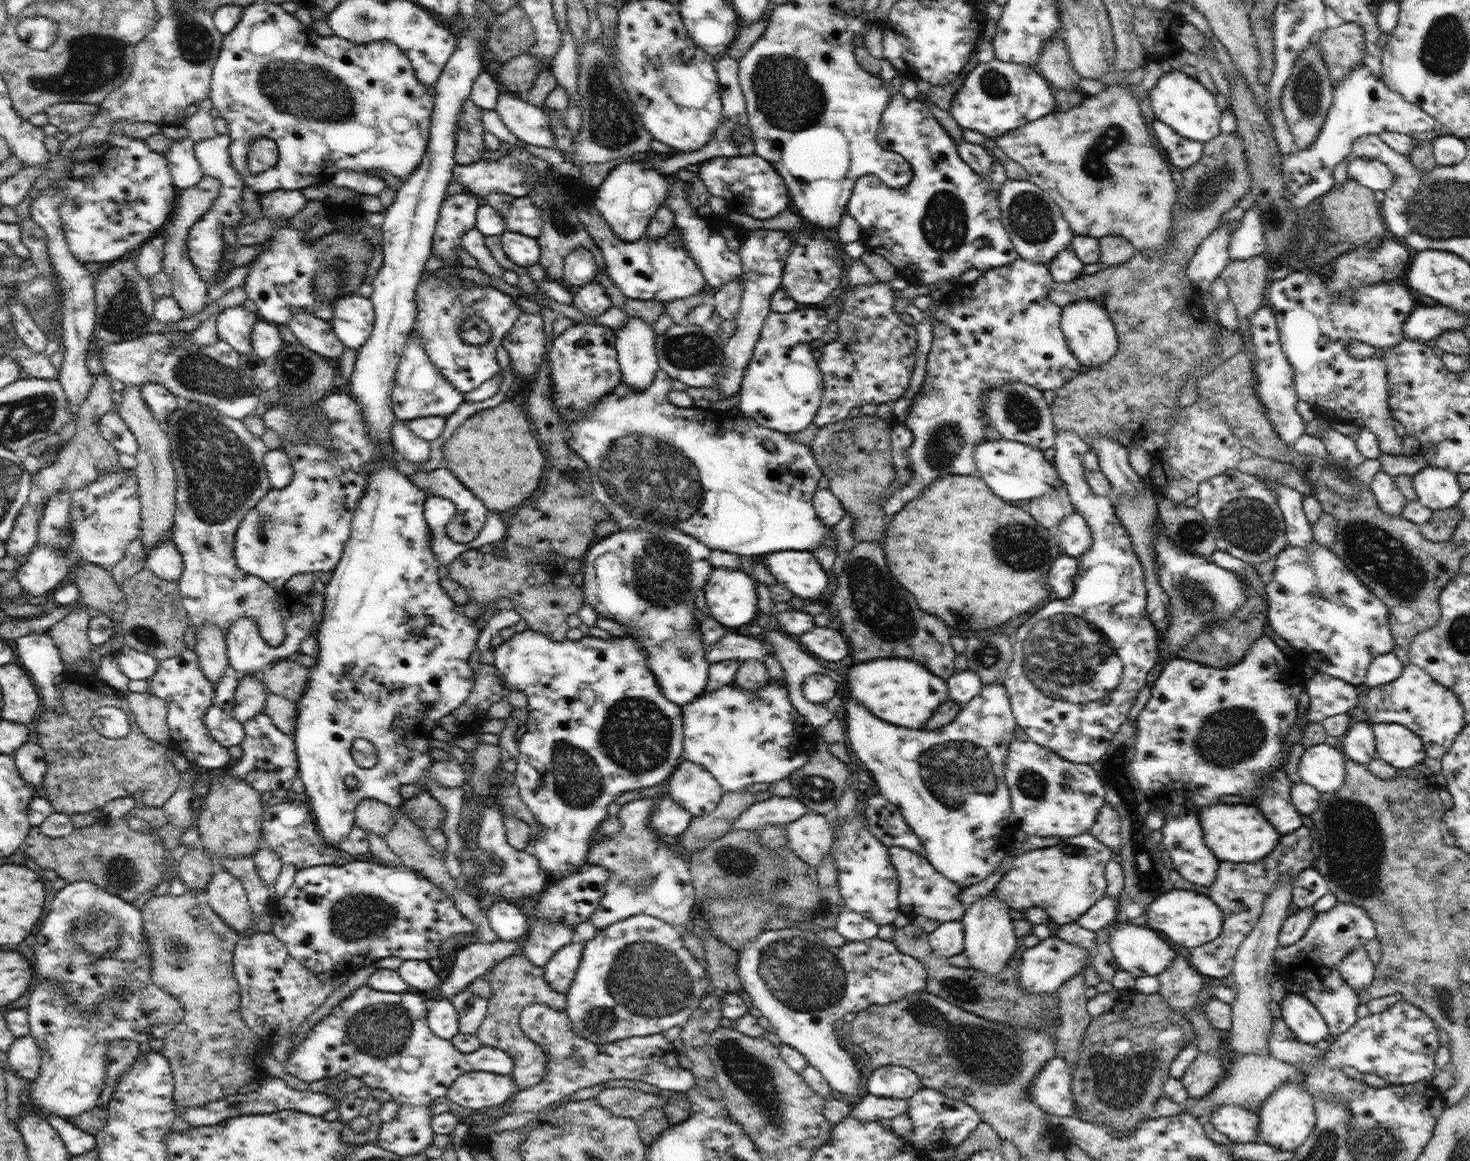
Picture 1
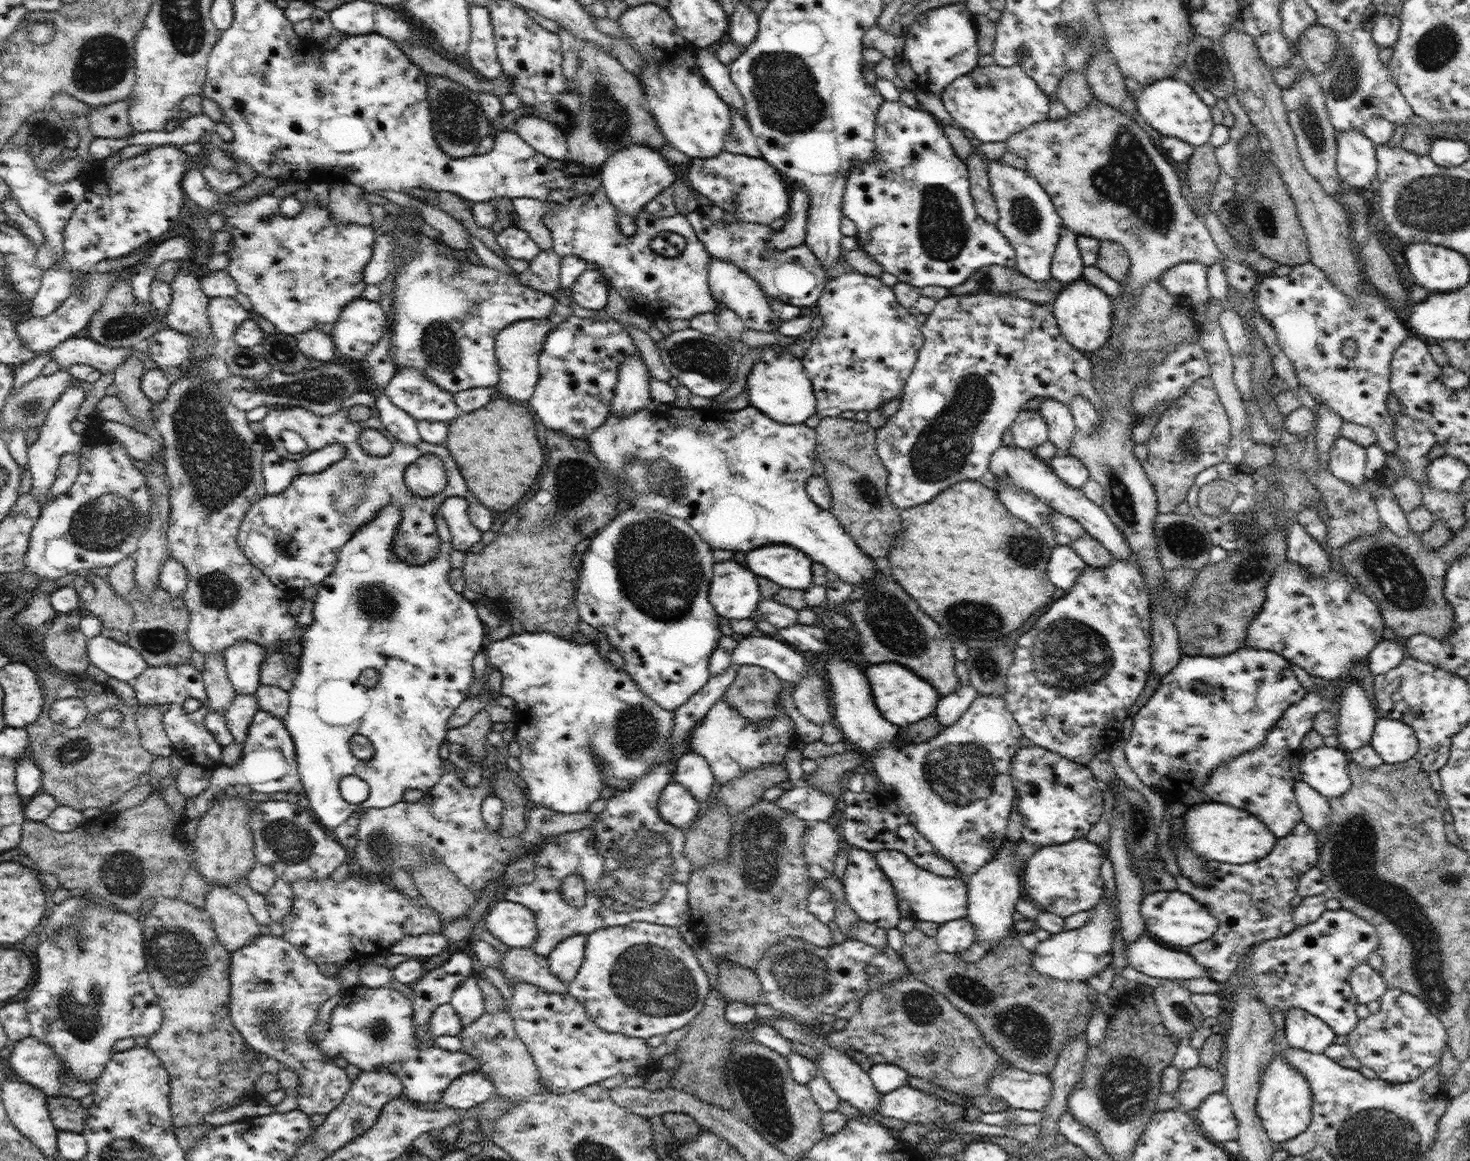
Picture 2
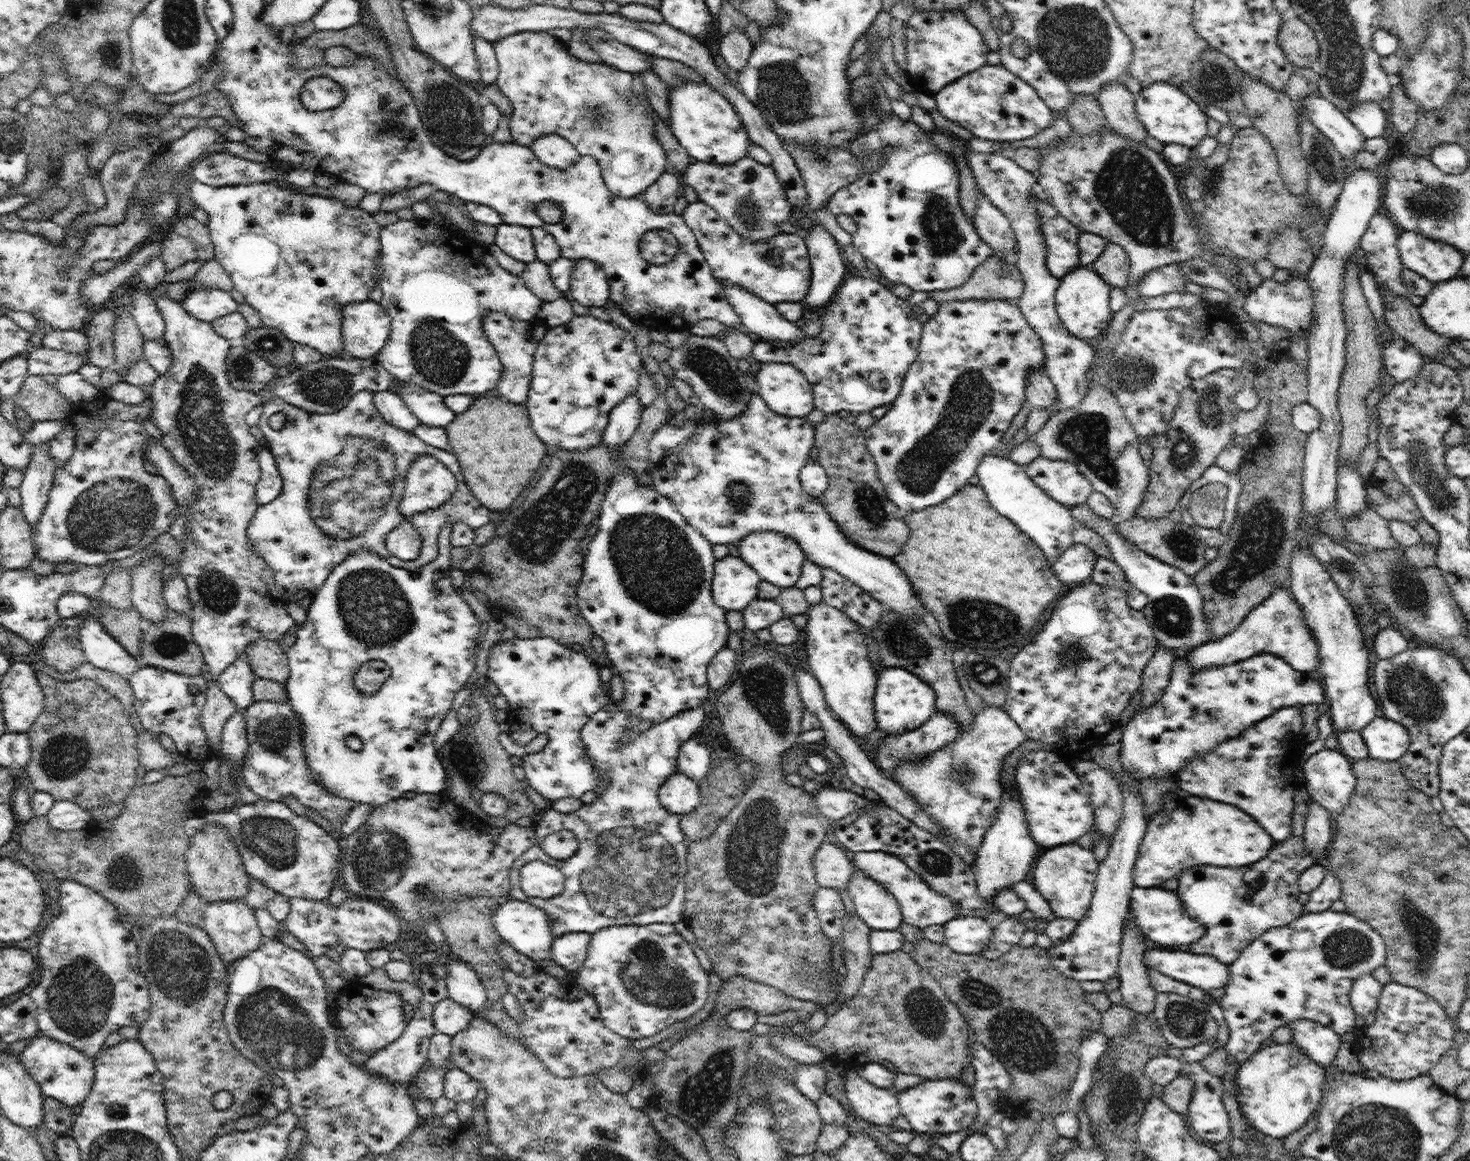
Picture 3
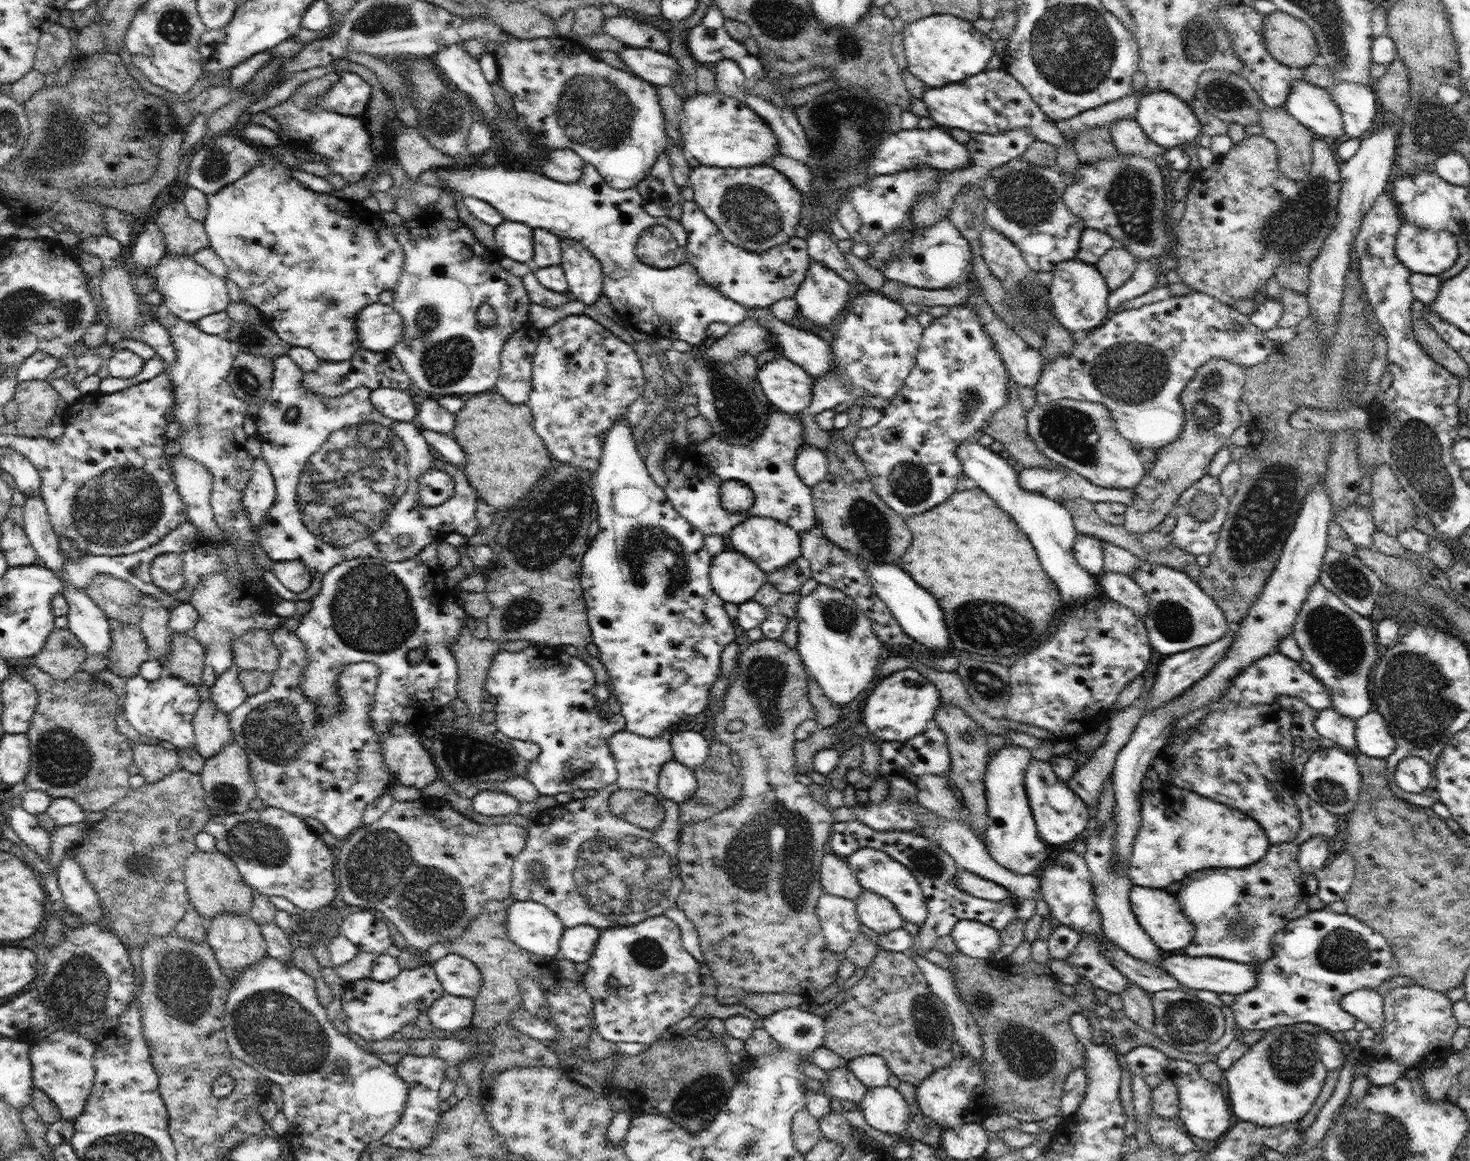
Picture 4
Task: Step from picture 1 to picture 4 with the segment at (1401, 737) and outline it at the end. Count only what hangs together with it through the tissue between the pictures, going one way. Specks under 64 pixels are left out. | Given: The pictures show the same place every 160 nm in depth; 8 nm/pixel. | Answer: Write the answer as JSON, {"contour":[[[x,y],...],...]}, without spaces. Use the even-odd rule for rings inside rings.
{"contour":[[[1377,710],[1356,720],[1355,735],[1356,752],[1371,758],[1388,759],[1396,749],[1396,740],[1388,730],[1384,717]]]}

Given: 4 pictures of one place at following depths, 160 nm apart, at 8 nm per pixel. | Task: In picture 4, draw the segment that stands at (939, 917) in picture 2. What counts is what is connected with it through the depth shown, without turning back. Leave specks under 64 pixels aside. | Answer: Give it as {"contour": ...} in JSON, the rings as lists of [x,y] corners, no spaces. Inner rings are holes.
{"contour":[[[870,847],[859,848],[847,857],[848,866],[859,880],[863,890],[870,890],[870,892],[888,898],[905,922],[913,922],[919,927],[924,924],[927,919],[928,907],[918,879],[906,866],[888,856],[887,852]]]}

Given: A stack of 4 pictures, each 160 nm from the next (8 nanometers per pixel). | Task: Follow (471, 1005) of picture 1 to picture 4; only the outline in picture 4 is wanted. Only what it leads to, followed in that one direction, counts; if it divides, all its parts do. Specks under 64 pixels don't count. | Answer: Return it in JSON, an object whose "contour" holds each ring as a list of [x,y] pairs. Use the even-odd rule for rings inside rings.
{"contour":[[[451,952],[431,965],[448,994],[469,999],[479,994],[483,985],[482,975],[471,960]]]}

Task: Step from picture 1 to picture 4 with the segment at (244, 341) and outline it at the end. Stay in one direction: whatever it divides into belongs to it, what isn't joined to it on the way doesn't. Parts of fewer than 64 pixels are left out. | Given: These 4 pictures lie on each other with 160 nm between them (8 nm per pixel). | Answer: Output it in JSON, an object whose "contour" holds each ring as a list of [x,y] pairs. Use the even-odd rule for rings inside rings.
{"contour":[[[165,254],[156,269],[144,273],[147,278],[154,278],[155,290],[162,294],[162,305],[168,307],[178,318],[195,323],[212,313],[226,311],[231,303],[225,280],[214,276],[204,266],[190,256]]]}

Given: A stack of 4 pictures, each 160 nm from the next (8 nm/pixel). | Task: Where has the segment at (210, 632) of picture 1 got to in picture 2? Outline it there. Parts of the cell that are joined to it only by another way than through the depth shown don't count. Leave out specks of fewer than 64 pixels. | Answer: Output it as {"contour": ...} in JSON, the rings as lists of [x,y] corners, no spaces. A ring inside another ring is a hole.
{"contour":[[[208,654],[205,659],[201,674],[209,700],[209,710],[225,712],[237,695],[227,678],[225,661],[220,654]]]}

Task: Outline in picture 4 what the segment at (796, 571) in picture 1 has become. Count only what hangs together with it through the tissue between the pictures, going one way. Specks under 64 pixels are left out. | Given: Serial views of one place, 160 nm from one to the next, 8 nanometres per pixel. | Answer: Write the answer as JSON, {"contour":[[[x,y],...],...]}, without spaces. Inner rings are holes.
{"contour":[[[765,516],[742,520],[730,532],[730,542],[736,551],[751,558],[766,573],[788,566],[801,555],[801,536],[787,524]]]}

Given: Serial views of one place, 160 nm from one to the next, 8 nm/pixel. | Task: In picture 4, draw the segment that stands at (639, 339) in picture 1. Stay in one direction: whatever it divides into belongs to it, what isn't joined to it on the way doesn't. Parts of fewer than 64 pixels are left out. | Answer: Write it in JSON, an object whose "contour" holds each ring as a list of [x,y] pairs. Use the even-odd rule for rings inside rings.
{"contour":[[[628,419],[616,420],[612,428],[604,434],[602,456],[593,478],[592,494],[595,500],[595,518],[600,524],[600,531],[589,541],[588,550],[584,553],[580,575],[583,597],[587,607],[587,620],[592,634],[592,644],[599,652],[599,660],[603,662],[609,676],[611,695],[616,696],[621,704],[621,714],[626,719],[626,730],[631,733],[648,738],[659,737],[674,724],[677,725],[685,716],[705,713],[711,701],[715,682],[720,678],[721,654],[730,643],[734,643],[736,630],[734,620],[728,616],[724,609],[725,600],[722,600],[713,589],[709,577],[713,556],[705,545],[705,534],[688,522],[673,507],[666,496],[665,490],[654,483],[645,465],[645,457],[641,456],[636,446],[633,428]]]}

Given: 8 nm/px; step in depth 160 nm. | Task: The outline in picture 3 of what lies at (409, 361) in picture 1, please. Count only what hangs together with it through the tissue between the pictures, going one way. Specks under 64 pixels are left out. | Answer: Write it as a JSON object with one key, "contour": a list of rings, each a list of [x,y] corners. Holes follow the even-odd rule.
{"contour":[[[400,383],[394,389],[422,424],[446,428],[454,420],[454,412],[437,392],[430,392],[414,383]]]}

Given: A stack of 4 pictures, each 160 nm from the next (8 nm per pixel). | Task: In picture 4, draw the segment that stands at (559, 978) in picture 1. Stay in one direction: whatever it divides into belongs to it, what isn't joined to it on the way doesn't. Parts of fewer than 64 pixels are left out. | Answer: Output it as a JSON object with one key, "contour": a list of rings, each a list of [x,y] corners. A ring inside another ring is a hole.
{"contour":[[[589,924],[565,929],[559,942],[559,956],[574,963],[587,962],[595,952],[595,944],[600,933],[599,928]]]}

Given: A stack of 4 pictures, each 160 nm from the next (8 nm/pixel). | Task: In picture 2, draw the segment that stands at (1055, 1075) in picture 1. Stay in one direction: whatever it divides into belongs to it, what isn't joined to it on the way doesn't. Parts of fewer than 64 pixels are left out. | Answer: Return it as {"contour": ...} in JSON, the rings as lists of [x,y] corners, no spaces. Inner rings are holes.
{"contour":[[[997,1066],[997,1073],[989,1082],[988,1093],[1008,1102],[1010,1108],[1042,1111],[1050,1103],[1052,1086],[1049,1074]]]}

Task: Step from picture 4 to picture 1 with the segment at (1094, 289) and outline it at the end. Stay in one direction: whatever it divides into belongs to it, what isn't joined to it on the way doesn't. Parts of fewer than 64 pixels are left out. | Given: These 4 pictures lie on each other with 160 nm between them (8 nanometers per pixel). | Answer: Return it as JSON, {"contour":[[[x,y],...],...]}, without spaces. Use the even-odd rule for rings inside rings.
{"contour":[[[1081,298],[1064,306],[1061,312],[1061,329],[1070,352],[1084,366],[1096,367],[1108,362],[1117,353],[1119,340],[1116,327],[1099,300]]]}

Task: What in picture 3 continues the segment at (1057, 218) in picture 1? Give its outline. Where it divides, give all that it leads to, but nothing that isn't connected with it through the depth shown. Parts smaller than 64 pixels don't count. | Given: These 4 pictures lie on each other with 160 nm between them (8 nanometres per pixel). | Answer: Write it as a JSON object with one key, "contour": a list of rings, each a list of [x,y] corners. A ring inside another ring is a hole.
{"contour":[[[970,148],[964,150],[968,166],[974,174],[979,190],[1004,215],[1008,217],[1018,243],[1017,258],[1014,265],[1019,269],[1025,283],[1022,296],[1015,300],[1028,324],[1039,334],[1045,350],[1044,372],[1054,383],[1057,398],[1062,407],[1074,408],[1084,400],[1089,388],[1089,369],[1095,360],[1095,348],[1085,339],[1078,338],[1068,332],[1055,309],[1055,292],[1059,280],[1052,277],[1046,268],[1047,250],[1043,230],[1036,215],[1036,206],[1032,204],[1032,188],[1037,182],[1034,175],[1017,166],[1008,155],[1000,153],[980,154]]]}

